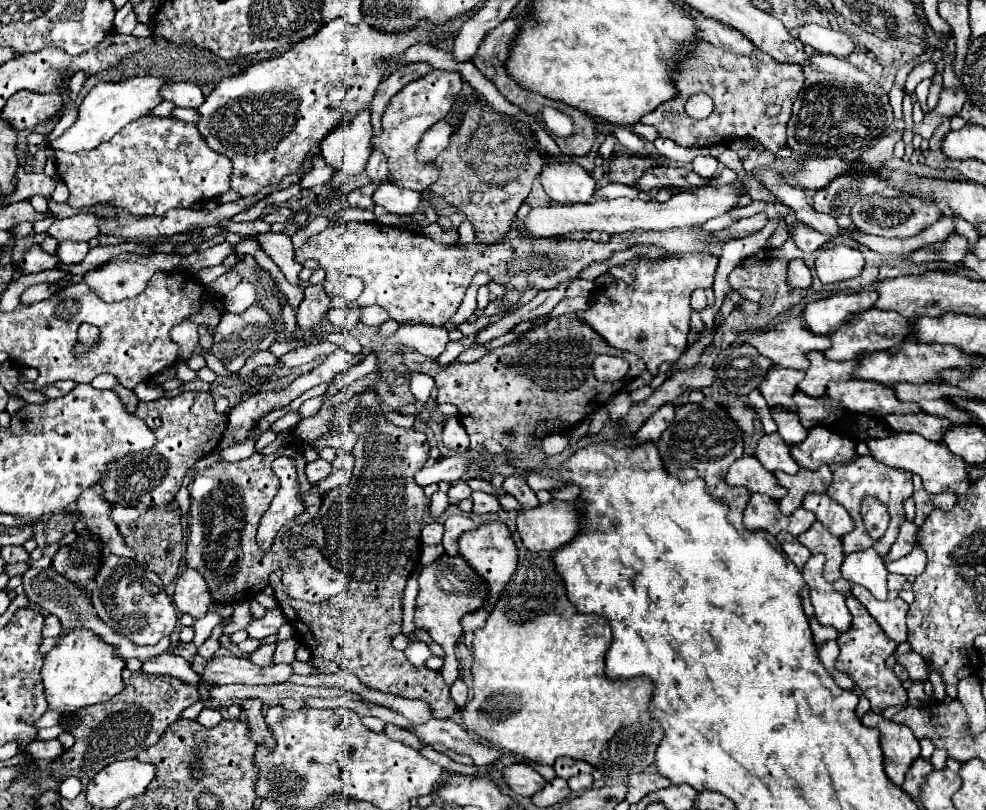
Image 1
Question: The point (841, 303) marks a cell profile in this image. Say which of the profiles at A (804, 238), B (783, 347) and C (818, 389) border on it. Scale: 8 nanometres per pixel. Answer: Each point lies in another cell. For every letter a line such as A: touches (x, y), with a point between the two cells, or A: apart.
A: apart
B: touches (810, 329)
C: apart

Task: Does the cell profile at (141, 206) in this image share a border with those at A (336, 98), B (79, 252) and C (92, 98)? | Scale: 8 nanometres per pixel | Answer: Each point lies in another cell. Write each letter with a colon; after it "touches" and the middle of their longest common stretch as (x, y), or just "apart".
A: touches (217, 153)
B: apart
C: touches (103, 142)

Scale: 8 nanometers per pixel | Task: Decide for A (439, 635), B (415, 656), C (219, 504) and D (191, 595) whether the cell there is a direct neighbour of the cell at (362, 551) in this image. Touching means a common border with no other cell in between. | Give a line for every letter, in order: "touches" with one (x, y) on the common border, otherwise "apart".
A: touches (443, 679)
B: touches (410, 661)
C: touches (317, 514)
D: apart

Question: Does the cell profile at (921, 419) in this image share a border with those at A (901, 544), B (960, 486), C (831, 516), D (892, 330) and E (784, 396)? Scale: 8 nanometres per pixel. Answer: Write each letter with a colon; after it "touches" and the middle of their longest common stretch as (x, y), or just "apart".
A: apart
B: touches (919, 435)
C: apart
D: apart
E: apart

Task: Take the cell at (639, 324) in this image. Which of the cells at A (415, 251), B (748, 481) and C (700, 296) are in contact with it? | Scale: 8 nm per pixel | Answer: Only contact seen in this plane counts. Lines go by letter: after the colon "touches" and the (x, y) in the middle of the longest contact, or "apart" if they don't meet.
A: touches (693, 252)
B: apart
C: touches (692, 293)

